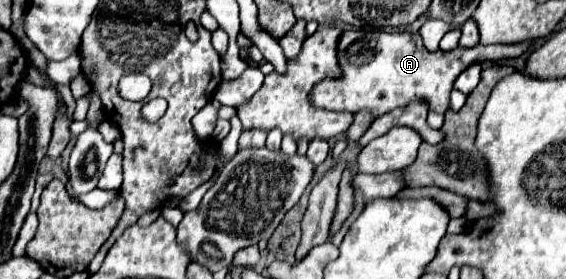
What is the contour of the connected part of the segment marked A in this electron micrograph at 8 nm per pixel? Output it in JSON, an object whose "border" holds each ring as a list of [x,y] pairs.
{"border":[[[345,31],[337,53],[339,53],[339,65],[343,71],[341,79],[327,79],[315,85],[313,93],[311,93],[311,101],[313,105],[321,107],[321,109],[329,109],[329,111],[351,111],[357,113],[361,109],[369,109],[373,111],[377,117],[383,113],[389,113],[397,107],[405,107],[411,101],[417,99],[425,99],[429,101],[429,107],[435,113],[445,113],[449,107],[449,91],[453,89],[455,79],[459,77],[459,73],[463,73],[469,65],[479,63],[479,61],[499,61],[499,59],[513,59],[523,55],[531,45],[535,43],[535,39],[527,39],[523,43],[515,43],[515,45],[475,45],[471,49],[463,49],[463,47],[455,47],[447,53],[443,51],[427,51],[421,35],[419,33],[377,33],[377,31]]]}

